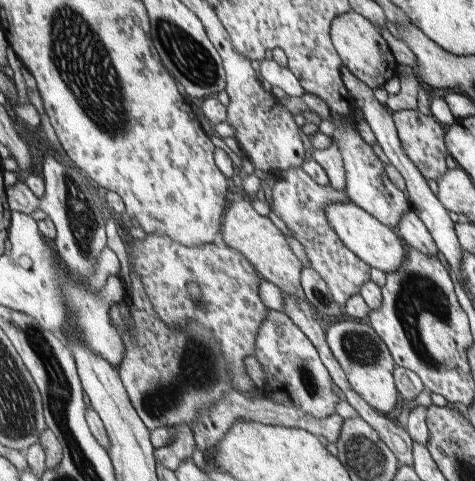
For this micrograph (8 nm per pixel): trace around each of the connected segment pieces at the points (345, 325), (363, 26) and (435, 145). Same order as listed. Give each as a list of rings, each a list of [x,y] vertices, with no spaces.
[[[342,320],[331,324],[325,338],[354,391],[381,415],[396,414],[401,398],[393,378],[395,363],[386,344],[370,324],[367,321]]]
[[[350,10],[339,15],[331,25],[330,37],[341,59],[354,76],[364,82],[372,91],[384,87],[393,77],[398,76],[397,62],[395,61],[386,40],[374,24],[358,12]]]
[[[418,110],[392,111],[390,114],[405,156],[416,166],[426,181],[440,181],[449,170],[448,164],[446,164],[448,153],[445,134],[441,124],[433,116],[425,116]]]

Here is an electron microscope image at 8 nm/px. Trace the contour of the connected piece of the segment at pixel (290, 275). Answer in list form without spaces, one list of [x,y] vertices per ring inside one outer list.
[[[234,196],[230,208],[226,210],[225,224],[222,224],[221,232],[221,242],[244,254],[253,268],[262,274],[263,279],[279,287],[283,293],[305,299],[301,286],[304,266],[270,218],[260,216],[246,199]]]

